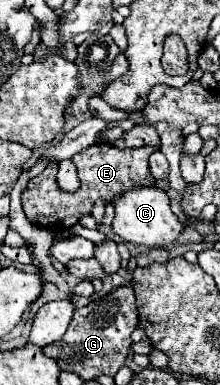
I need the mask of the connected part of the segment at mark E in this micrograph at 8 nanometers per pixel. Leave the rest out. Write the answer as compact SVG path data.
M93 144L93 146L85 148L77 156L73 156L73 164L77 166L81 186L77 192L71 192L71 194L67 194L59 188L57 164L51 162L39 176L35 176L27 182L27 188L21 194L21 204L23 204L27 220L31 224L35 224L39 228L47 228L51 232L69 230L75 222L79 222L83 218L83 214L91 212L97 198L113 200L113 198L119 198L123 192L131 190L133 186L153 186L155 178L151 178L151 172L147 166L147 158L153 152L155 150L151 150L151 146L119 150L111 144Z

